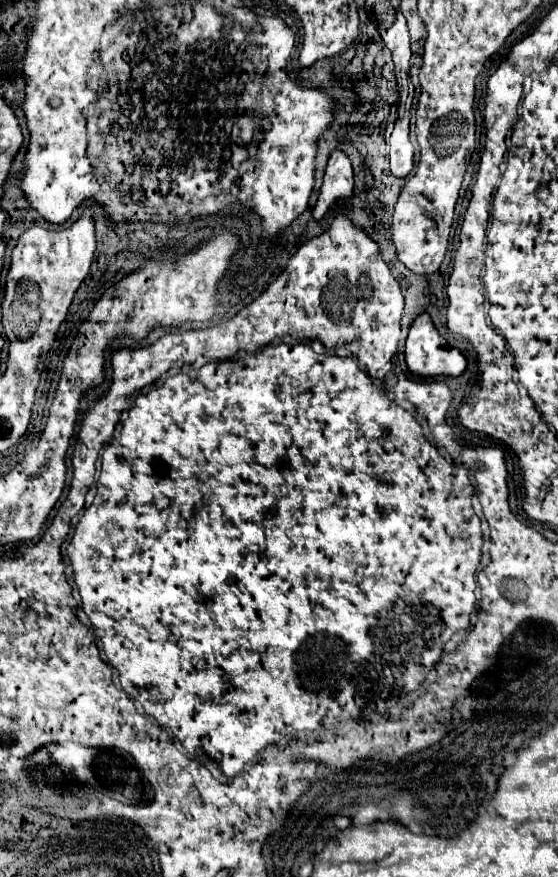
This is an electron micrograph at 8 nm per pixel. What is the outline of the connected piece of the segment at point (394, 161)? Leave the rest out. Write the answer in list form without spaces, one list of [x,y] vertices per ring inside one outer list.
[[[408,113],[390,135],[390,167],[396,177],[406,177],[414,165],[414,147],[408,139]]]

